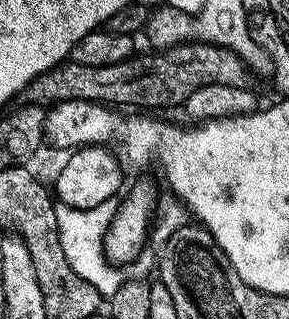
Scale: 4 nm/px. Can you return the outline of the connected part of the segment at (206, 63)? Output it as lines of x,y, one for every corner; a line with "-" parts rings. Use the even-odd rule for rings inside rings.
183,42
181,46
167,46
159,49
157,52
150,52
154,54
142,54
139,53
137,56
126,58
123,62
104,64
100,67
90,67
88,64
76,63
71,60
67,60
60,66
54,66
51,70
38,74
36,80
32,80
27,84
24,91
24,98
27,103
35,106
47,107
49,104
56,102
67,102
68,100
88,100
89,102
100,102
111,108
122,108
118,106
138,106
134,108
150,108
146,106
177,106
181,107
186,98
192,96
197,89
204,88
205,85
230,85
232,88
251,89
252,86
252,75
250,69
246,67
246,62
240,60
240,56
236,52
232,52
228,48
223,46
213,46
207,42

